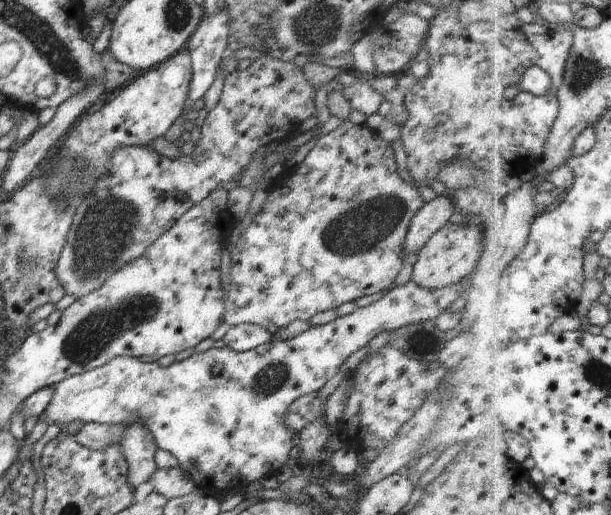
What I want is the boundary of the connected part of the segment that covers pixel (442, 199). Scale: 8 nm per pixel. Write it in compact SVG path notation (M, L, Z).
M447 193L436 195L432 200L425 202L412 217L404 241L405 256L410 252L418 252L456 212L451 196Z

